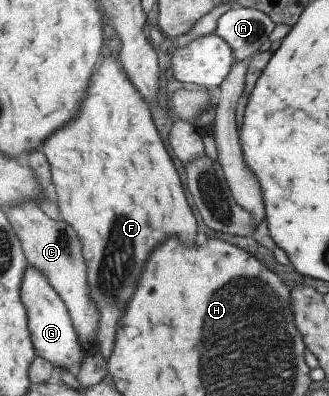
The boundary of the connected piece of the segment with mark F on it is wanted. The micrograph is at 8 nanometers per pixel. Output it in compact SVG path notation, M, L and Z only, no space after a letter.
M105 56L98 63L97 71L91 72L87 80L89 88L87 98L81 104L81 114L71 124L55 130L45 142L41 142L39 149L48 163L53 197L61 212L61 221L69 224L79 238L81 256L87 270L89 298L101 312L93 349L103 358L109 359L117 322L125 310L125 304L129 302L129 296L135 290L133 286L141 276L147 256L153 248L171 236L175 236L185 246L193 246L197 226L175 166L151 120L148 104L125 76L117 58Z

